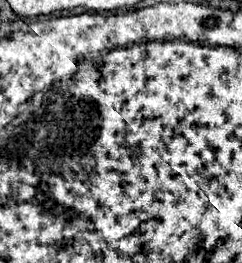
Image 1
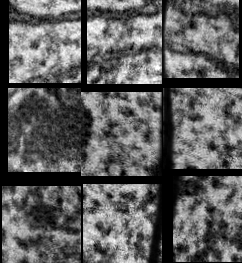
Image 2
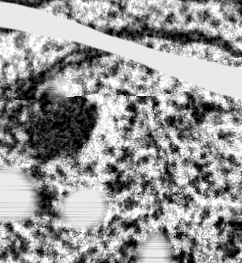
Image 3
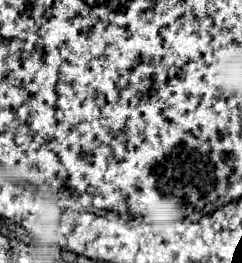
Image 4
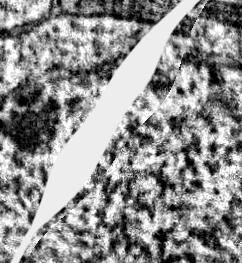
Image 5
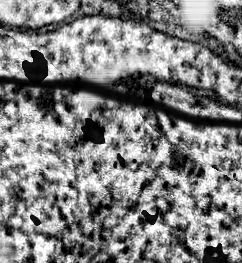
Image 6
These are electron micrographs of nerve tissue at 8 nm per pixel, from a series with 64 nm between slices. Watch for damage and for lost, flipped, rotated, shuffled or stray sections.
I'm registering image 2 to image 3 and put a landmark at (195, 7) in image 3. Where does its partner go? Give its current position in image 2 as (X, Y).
(186, 21)

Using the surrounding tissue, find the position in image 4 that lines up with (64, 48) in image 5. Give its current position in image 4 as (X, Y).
(131, 238)

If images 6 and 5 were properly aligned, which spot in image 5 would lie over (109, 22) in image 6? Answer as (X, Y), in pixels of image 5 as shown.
(82, 18)

